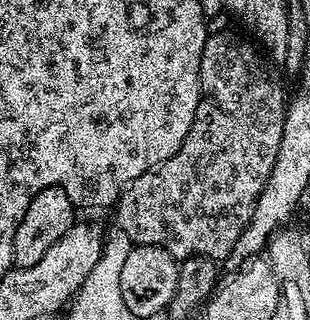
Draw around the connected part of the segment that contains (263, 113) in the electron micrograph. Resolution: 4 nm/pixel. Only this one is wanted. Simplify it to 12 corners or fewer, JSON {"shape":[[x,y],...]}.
{"shape":[[209,33],[182,148],[115,204],[129,243],[224,260],[278,158],[286,90]]}

